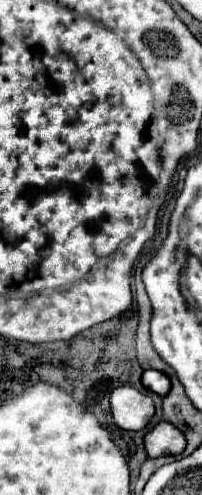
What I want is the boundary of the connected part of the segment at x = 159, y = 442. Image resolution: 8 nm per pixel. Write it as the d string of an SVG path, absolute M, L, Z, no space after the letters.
M160 421L146 437L146 453L148 457L162 457L162 455L178 455L186 447L184 435L166 421Z

